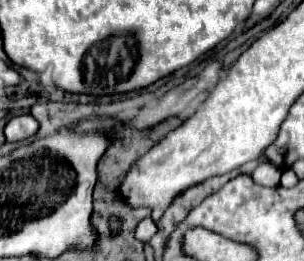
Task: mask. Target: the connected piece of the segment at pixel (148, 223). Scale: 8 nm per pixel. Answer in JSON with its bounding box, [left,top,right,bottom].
[135,218,157,242]

